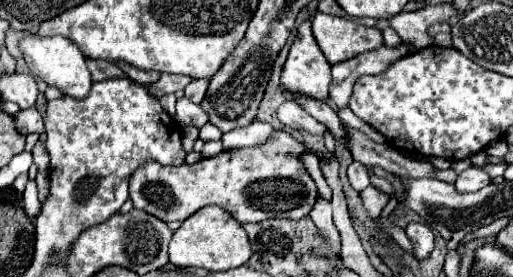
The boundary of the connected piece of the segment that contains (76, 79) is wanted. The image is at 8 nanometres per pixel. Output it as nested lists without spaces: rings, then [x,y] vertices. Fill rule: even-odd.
[[[29,34],[21,40],[19,48],[23,52],[23,58],[25,58],[31,74],[45,80],[47,86],[55,86],[65,96],[71,96],[71,98],[77,98],[77,100],[83,100],[87,96],[87,92],[91,90],[93,82],[91,82],[91,74],[89,74],[87,64],[85,64],[85,56],[69,40],[63,40],[61,36],[39,38],[39,36]]]

